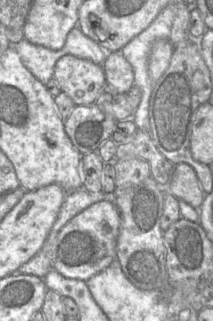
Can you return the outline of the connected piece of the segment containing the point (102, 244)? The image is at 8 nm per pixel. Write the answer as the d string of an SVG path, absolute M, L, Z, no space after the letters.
M113 201L94 203L59 232L54 246L52 270L69 279L88 281L106 269L117 257L117 239L121 224L120 212Z

